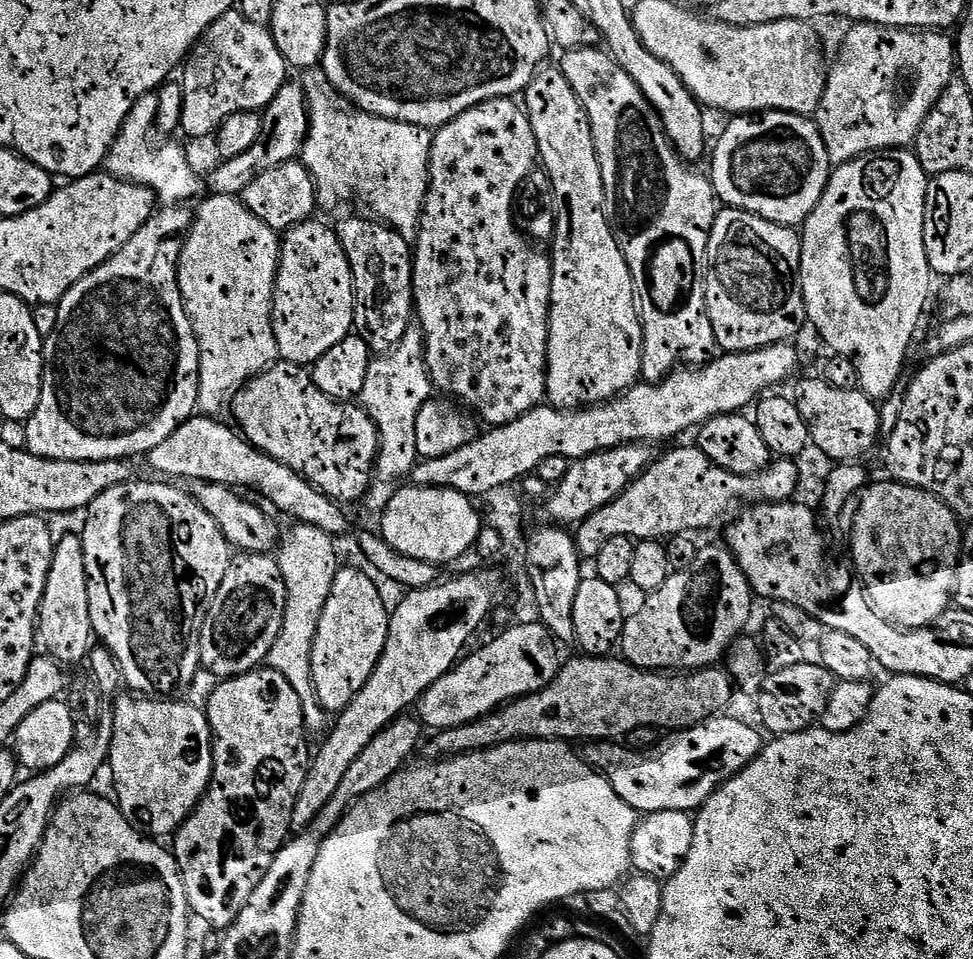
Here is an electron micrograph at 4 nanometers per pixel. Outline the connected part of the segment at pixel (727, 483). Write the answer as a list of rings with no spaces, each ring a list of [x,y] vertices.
[[[699,447],[676,448],[659,460],[660,457],[649,464],[617,500],[585,517],[575,529],[574,539],[581,557],[595,558],[604,541],[616,533],[627,533],[633,538],[671,538],[691,533],[691,528],[708,528],[731,506],[732,500],[748,492],[749,477],[734,476],[713,466],[704,459]]]

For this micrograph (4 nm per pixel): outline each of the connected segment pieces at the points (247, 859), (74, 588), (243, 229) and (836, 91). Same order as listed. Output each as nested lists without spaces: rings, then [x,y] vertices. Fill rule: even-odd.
[[[259,666],[240,676],[221,679],[206,705],[212,728],[212,780],[195,812],[176,829],[174,855],[186,890],[189,909],[208,924],[227,930],[250,902],[250,894],[266,878],[270,862],[293,831],[294,802],[306,782],[310,763],[304,700],[289,677],[271,666]]]
[[[79,535],[64,536],[55,541],[50,574],[38,613],[38,636],[53,660],[61,665],[76,664],[89,655],[94,644],[88,579],[84,561],[84,542]]]
[[[215,194],[207,197],[209,200],[194,212],[194,219],[186,239],[180,249],[180,263],[177,267],[178,282],[180,283],[180,293],[184,299],[184,305],[188,311],[190,322],[194,326],[194,334],[198,338],[200,347],[200,399],[198,408],[203,415],[213,418],[219,417],[220,411],[225,411],[226,405],[232,397],[240,391],[241,387],[248,383],[253,376],[259,376],[273,364],[277,363],[278,353],[276,350],[276,339],[274,338],[274,326],[272,325],[272,295],[276,285],[276,271],[280,265],[280,242],[281,237],[266,222],[262,222],[251,210],[244,205],[243,199],[236,196],[218,196]]]
[[[853,23],[844,40],[844,49],[836,61],[831,61],[824,82],[824,97],[820,100],[818,123],[828,146],[828,158],[839,166],[858,156],[893,148],[907,149],[920,134],[930,110],[954,79],[954,44],[936,30],[905,30],[880,28],[876,24]],[[912,68],[912,85],[908,93],[900,93],[900,79]]]

